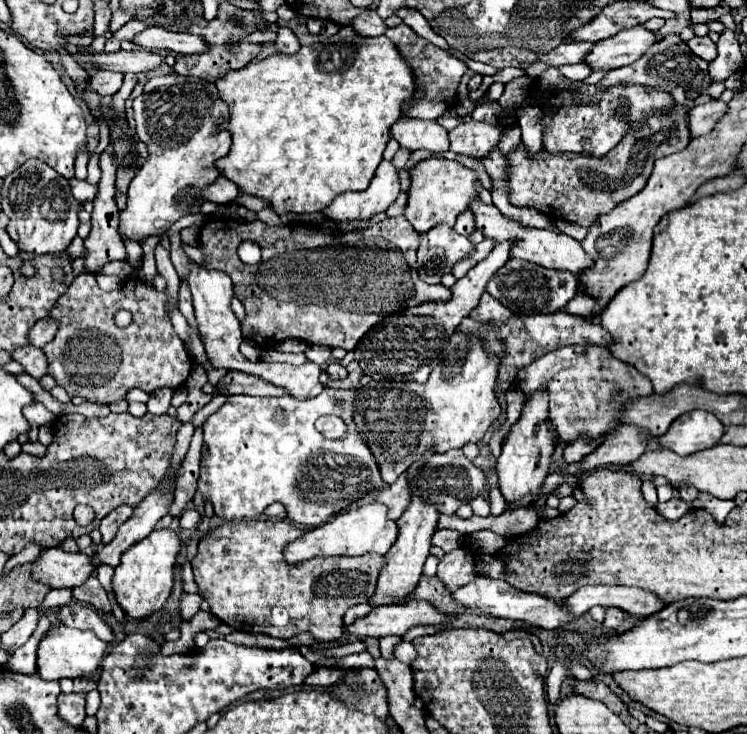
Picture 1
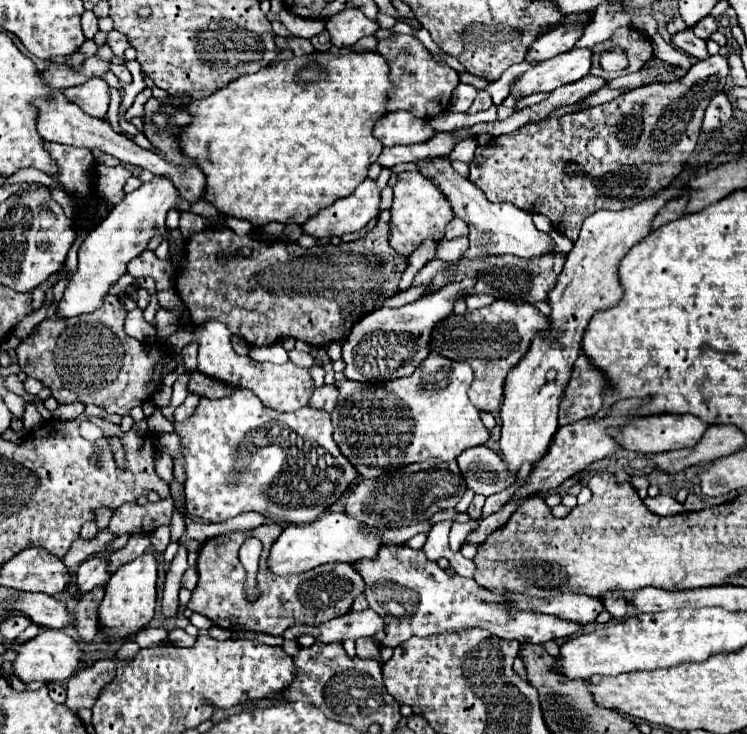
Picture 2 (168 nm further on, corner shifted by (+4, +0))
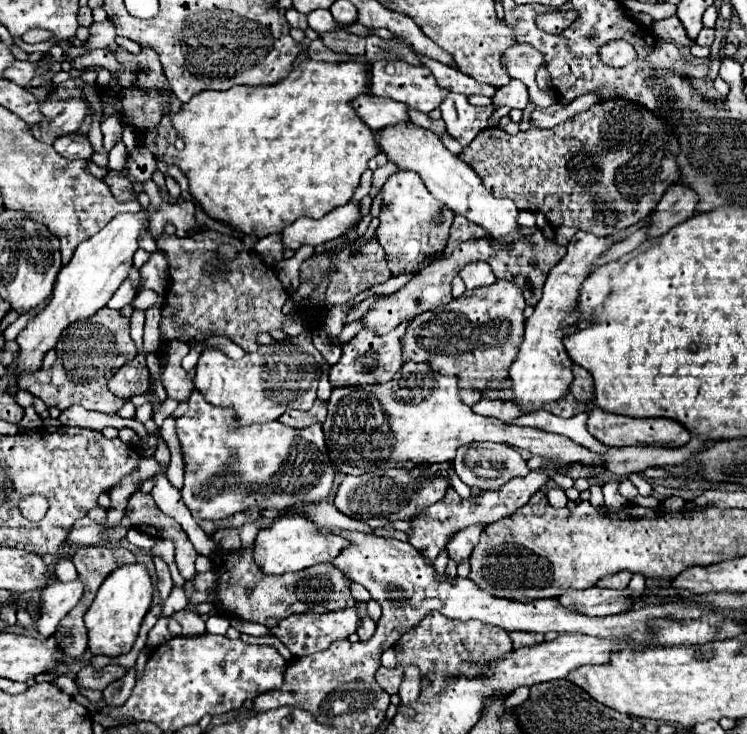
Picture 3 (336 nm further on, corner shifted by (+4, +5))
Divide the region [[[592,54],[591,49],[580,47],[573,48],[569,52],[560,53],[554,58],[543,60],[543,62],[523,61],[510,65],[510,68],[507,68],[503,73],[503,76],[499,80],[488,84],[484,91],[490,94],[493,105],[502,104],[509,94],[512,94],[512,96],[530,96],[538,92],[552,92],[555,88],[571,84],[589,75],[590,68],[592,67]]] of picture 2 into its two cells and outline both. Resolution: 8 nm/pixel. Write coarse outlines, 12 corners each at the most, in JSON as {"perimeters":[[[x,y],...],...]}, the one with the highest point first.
{"perimeters":[[[573,48],[535,63],[512,96],[552,92],[589,75],[591,49]],[[523,61],[510,65],[499,80],[488,84],[493,105],[500,105],[523,72],[535,63]]]}

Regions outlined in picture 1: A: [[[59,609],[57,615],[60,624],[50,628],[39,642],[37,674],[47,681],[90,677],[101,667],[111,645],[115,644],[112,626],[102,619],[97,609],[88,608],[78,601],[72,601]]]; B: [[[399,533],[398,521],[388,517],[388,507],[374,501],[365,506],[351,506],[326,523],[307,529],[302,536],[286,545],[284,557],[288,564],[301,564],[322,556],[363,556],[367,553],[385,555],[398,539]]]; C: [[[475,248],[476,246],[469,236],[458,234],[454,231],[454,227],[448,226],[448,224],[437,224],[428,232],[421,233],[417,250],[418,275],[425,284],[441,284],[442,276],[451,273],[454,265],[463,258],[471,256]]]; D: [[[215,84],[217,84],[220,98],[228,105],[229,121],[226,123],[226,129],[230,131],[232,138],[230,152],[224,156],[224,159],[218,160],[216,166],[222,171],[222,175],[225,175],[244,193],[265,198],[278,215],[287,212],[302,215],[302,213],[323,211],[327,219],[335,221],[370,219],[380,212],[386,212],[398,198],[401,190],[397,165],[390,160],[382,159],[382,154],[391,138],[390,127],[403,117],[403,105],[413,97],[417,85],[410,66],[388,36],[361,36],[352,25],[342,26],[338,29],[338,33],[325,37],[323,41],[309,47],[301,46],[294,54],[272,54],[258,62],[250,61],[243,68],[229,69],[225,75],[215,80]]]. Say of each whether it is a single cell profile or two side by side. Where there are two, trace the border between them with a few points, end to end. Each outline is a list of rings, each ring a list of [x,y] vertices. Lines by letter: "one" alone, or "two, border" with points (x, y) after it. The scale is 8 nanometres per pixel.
A: two, border (60, 623), (82, 630), (90, 630), (110, 645)
B: one
C: one
D: two, border (382, 159), (364, 189), (342, 191), (322, 210)

